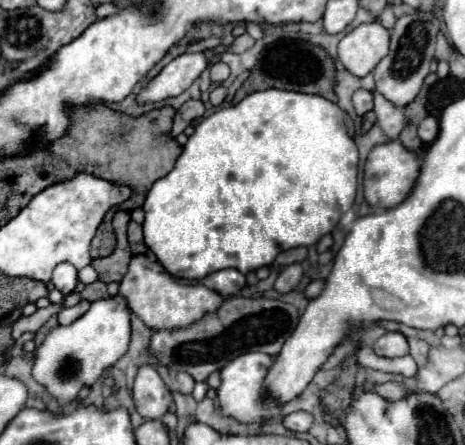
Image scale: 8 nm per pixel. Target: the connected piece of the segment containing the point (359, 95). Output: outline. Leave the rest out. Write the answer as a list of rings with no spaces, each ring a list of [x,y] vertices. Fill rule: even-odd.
[[[356,91],[354,97],[352,97],[352,103],[354,103],[354,109],[356,113],[362,117],[366,111],[372,109],[372,93],[370,91]]]

